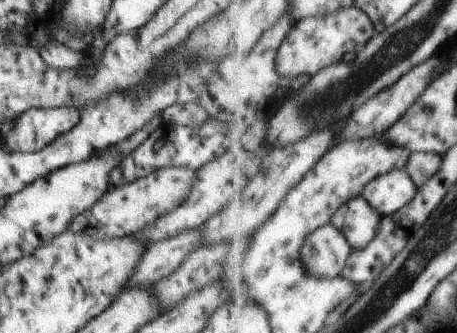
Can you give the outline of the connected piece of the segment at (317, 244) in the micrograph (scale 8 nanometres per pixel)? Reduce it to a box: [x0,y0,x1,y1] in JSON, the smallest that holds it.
[303,224,351,277]

